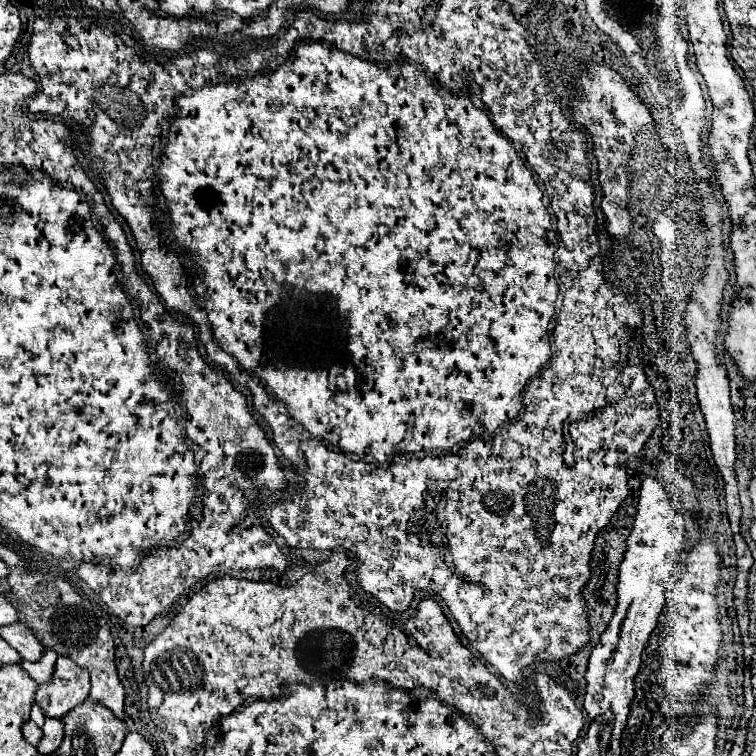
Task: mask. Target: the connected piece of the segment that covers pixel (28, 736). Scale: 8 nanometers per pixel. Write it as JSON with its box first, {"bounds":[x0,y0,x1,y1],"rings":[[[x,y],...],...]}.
{"bounds":[23,720,41,746],"rings":[[[29,720],[29,722],[23,726],[23,736],[25,736],[25,740],[27,740],[29,744],[37,746],[39,740],[41,740],[41,728],[39,728],[33,720]]]}

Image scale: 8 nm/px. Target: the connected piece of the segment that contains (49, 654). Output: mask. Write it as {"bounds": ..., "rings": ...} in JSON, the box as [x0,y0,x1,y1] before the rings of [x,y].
{"bounds":[21,650,57,684],"rings":[[[43,650],[41,658],[37,662],[27,662],[27,660],[21,660],[21,668],[29,672],[29,676],[33,680],[37,680],[39,684],[43,684],[45,680],[49,680],[51,672],[53,672],[53,664],[57,660],[57,654],[53,650]]]}

